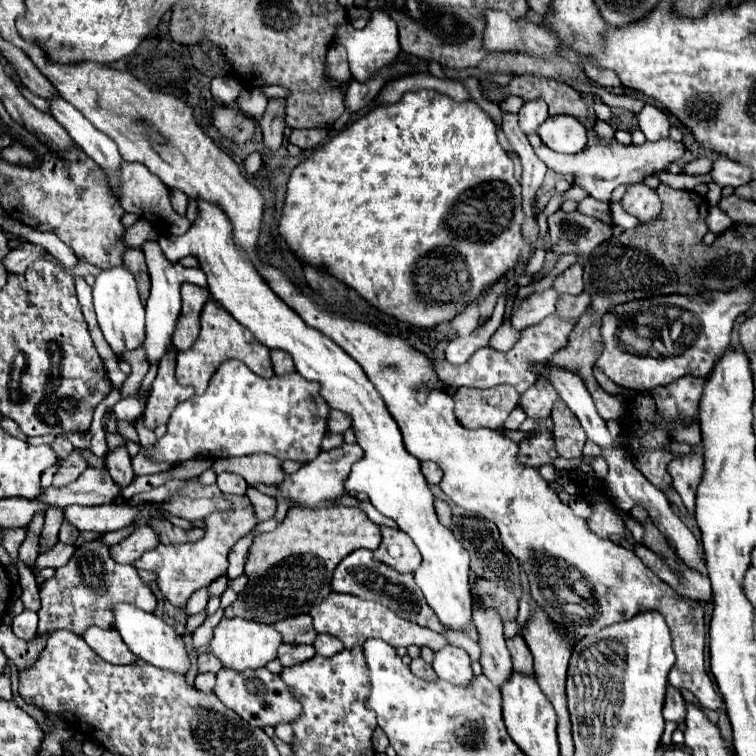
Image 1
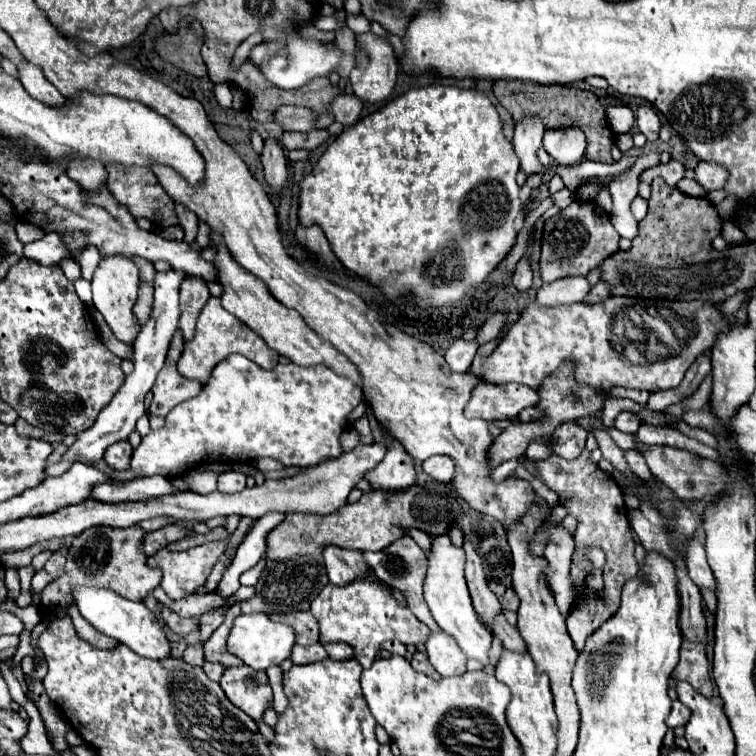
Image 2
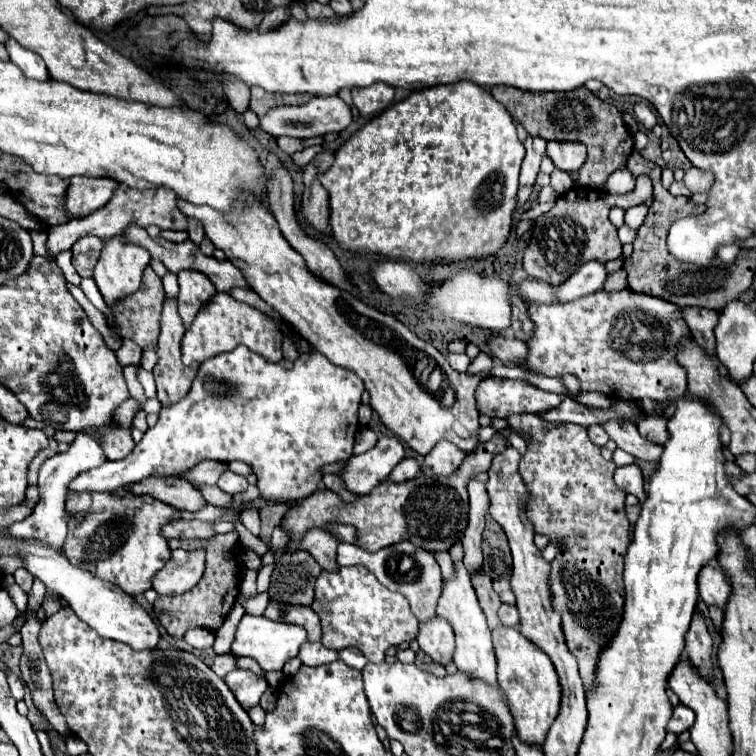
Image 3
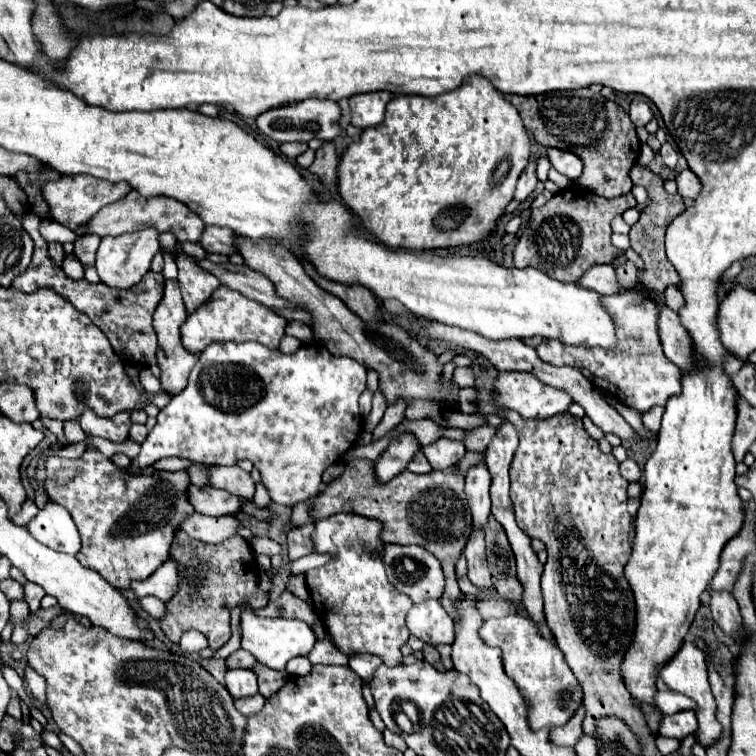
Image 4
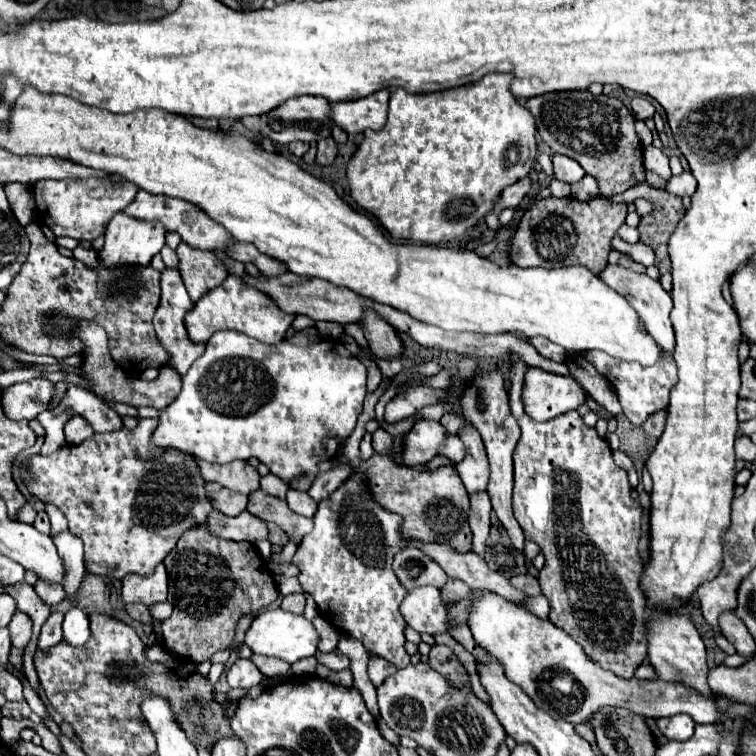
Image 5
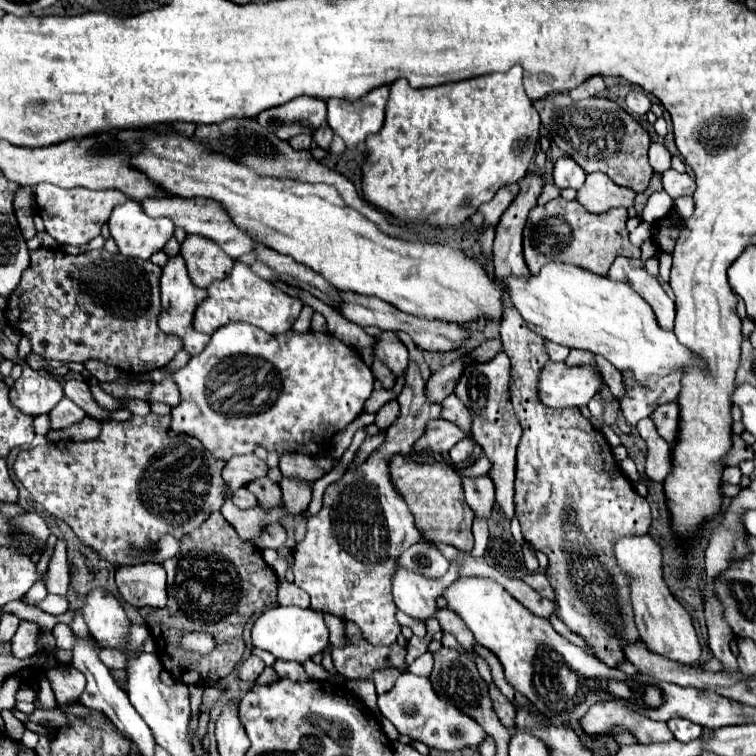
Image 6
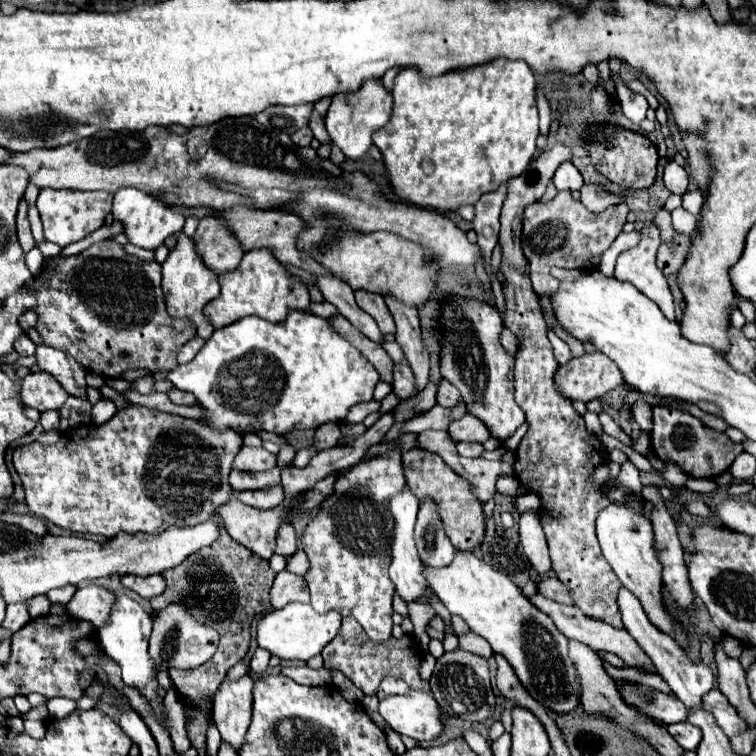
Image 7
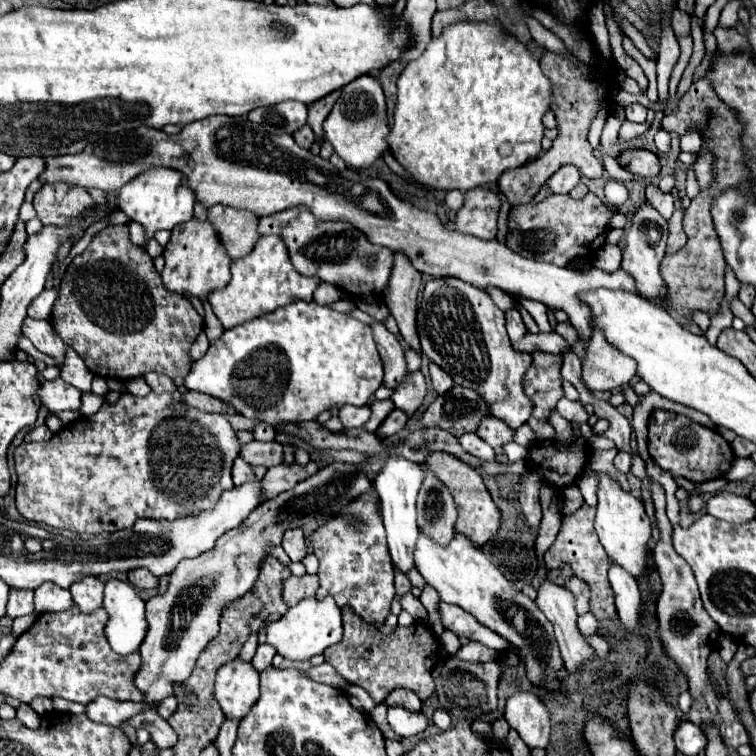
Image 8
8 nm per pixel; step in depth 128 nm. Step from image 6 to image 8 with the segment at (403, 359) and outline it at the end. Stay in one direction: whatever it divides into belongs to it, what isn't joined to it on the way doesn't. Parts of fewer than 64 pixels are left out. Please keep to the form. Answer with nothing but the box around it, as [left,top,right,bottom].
[392,372,426,416]

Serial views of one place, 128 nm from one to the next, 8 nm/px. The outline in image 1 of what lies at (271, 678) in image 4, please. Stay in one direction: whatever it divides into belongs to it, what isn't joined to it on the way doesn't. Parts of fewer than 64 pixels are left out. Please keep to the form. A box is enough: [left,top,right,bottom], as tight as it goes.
[198,506,380,672]

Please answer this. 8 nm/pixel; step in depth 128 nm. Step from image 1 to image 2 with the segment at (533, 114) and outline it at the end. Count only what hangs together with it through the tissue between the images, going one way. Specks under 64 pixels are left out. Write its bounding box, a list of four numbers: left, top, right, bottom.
[514,116,546,176]

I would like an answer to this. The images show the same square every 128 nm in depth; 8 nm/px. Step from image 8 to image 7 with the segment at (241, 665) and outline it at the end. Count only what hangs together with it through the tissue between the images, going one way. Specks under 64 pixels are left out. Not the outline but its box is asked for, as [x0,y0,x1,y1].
[212,674,254,752]

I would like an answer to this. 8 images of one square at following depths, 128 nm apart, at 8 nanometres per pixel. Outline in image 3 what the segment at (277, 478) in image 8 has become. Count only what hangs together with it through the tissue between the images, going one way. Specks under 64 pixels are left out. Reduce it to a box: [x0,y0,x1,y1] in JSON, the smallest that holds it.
[126,476,206,512]

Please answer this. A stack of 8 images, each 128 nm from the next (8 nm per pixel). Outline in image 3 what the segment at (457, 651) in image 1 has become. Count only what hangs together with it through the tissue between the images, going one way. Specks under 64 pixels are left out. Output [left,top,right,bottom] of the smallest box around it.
[418,616,454,664]

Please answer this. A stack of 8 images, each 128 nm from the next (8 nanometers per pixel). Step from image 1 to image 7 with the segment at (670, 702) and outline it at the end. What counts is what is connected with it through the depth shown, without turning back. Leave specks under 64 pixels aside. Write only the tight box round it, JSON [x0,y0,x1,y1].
[668,722,702,750]

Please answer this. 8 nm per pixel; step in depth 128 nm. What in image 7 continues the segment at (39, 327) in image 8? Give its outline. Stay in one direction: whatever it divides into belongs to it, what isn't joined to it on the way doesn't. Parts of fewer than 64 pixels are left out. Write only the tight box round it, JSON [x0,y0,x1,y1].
[28,328,86,398]

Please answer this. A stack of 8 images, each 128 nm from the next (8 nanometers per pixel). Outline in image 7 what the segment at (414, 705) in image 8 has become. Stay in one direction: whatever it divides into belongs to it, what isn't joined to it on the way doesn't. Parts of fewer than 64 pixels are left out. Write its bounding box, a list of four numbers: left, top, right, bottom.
[376,676,408,700]

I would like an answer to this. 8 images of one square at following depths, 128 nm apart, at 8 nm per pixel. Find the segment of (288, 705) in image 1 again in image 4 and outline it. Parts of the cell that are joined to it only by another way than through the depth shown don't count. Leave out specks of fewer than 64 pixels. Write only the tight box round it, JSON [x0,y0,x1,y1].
[226,670,258,698]

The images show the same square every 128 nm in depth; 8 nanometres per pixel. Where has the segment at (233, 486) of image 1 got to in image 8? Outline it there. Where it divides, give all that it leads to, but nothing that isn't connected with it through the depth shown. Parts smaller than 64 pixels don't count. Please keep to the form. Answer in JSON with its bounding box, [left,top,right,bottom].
[240,442,282,466]

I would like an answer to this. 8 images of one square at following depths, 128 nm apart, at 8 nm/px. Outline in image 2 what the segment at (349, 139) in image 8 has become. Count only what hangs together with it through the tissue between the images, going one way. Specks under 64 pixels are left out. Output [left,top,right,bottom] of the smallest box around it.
[350,32,398,104]

